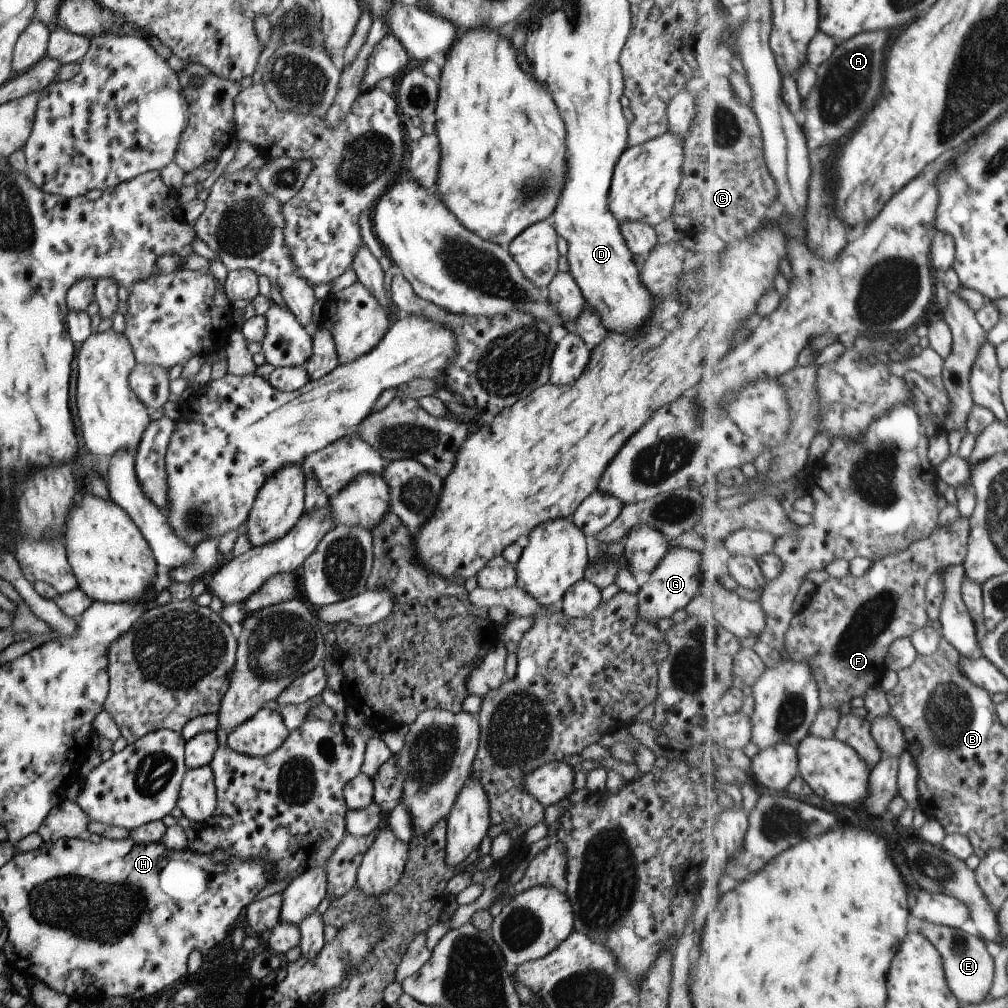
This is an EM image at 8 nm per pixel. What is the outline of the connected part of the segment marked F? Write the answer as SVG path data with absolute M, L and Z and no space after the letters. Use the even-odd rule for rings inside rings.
M960 516L956 522L949 526L938 526L938 530L928 539L918 540L917 542L914 542L909 549L902 550L901 552L885 557L883 560L876 561L875 566L864 577L856 577L851 574L844 578L831 577L825 584L819 586L817 592L814 594L814 600L811 600L810 604L794 618L790 631L787 633L785 644L793 659L806 662L807 665L814 670L821 687L823 707L833 707L840 711L840 706L842 706L842 704L846 704L846 702L850 703L854 698L865 698L869 691L881 683L882 675L887 672L886 665L888 664L890 648L893 643L903 637L911 638L919 629L925 628L927 626L926 624L928 624L928 620L930 620L926 592L932 587L933 576L944 570L944 568L965 565L966 560L969 557L972 530L973 525L971 524L971 518L963 518Z

